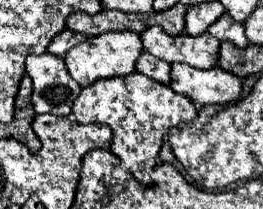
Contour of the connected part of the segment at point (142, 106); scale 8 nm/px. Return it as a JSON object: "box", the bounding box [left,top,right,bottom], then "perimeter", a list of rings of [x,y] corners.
{"box":[72,72,198,186],"perimeter":[[[132,72],[132,74],[128,74],[128,76],[120,76],[120,78],[118,78],[118,76],[116,76],[116,78],[104,78],[104,80],[98,80],[98,82],[94,82],[94,84],[90,84],[90,86],[86,86],[86,88],[82,88],[82,94],[80,94],[80,96],[78,96],[78,98],[76,98],[76,102],[74,102],[74,108],[72,108],[72,114],[74,114],[74,118],[76,118],[76,120],[78,120],[78,122],[80,122],[80,124],[90,124],[90,122],[102,122],[102,124],[108,124],[108,126],[110,126],[110,128],[112,128],[112,134],[114,134],[114,138],[112,138],[112,152],[114,152],[114,154],[116,154],[116,156],[118,156],[118,158],[120,158],[120,162],[122,162],[122,164],[124,164],[124,166],[126,166],[126,168],[128,168],[128,170],[130,170],[130,172],[132,172],[132,176],[134,176],[134,178],[136,178],[136,180],[140,180],[140,182],[142,182],[142,184],[149,184],[149,185],[144,185],[144,186],[152,186],[152,184],[158,184],[158,182],[160,182],[160,178],[162,178],[162,168],[166,168],[166,166],[172,166],[172,168],[174,168],[174,170],[176,170],[176,168],[175,168],[175,167],[174,167],[174,166],[173,166],[173,165],[171,165],[171,164],[169,164],[169,163],[161,163],[161,164],[158,164],[158,163],[156,163],[156,156],[158,156],[158,152],[160,152],[160,144],[162,144],[162,138],[164,138],[164,132],[168,132],[168,130],[170,130],[170,128],[174,128],[174,126],[178,126],[178,124],[180,124],[180,122],[194,122],[194,120],[196,120],[196,118],[198,118],[198,110],[196,110],[196,106],[194,106],[194,104],[192,104],[192,102],[190,102],[190,100],[188,100],[188,98],[184,98],[184,96],[180,96],[180,94],[176,94],[176,92],[172,92],[172,88],[170,88],[170,86],[164,86],[164,84],[160,84],[160,82],[156,82],[156,80],[152,80],[152,78],[148,78],[148,76],[144,76],[144,74],[140,74],[140,72]]]}

